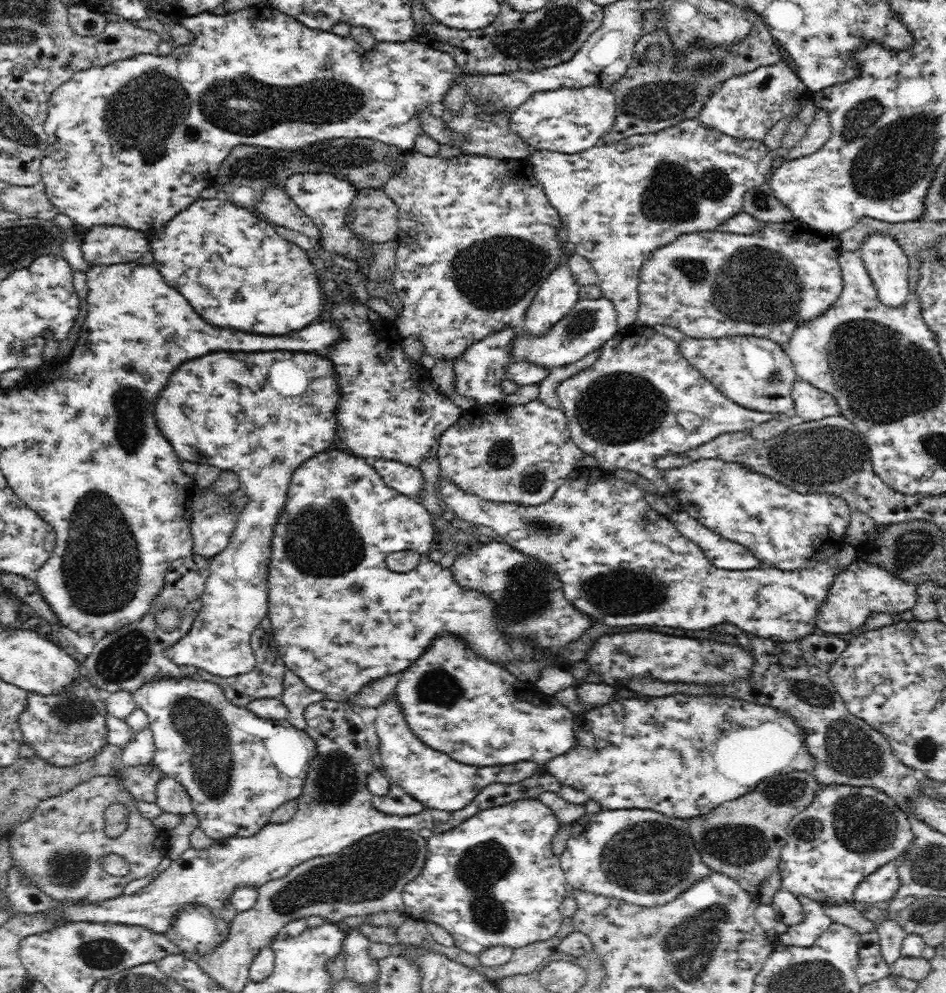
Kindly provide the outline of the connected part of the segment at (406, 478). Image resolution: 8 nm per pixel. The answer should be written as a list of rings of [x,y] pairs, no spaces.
[[[375,459],[371,463],[390,488],[417,498],[424,482],[422,471],[418,467],[386,459]]]

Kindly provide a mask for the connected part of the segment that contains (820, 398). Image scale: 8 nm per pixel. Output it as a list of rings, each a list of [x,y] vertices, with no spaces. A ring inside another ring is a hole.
[[[796,380],[791,390],[794,420],[814,421],[840,414],[836,399],[809,382]]]

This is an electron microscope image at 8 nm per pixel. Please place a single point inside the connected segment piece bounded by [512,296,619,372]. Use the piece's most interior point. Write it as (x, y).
(591, 322)

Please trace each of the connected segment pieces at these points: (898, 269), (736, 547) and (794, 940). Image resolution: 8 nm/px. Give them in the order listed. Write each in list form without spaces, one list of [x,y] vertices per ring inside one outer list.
[[[870,234],[859,246],[868,274],[882,303],[894,308],[909,298],[909,258],[899,243],[884,234]]]
[[[678,510],[671,514],[670,520],[676,525],[678,532],[688,540],[694,541],[716,566],[729,571],[750,570],[760,565],[760,560],[744,545],[718,536],[708,530],[686,511]]]
[[[796,895],[803,908],[804,918],[800,924],[789,926],[787,932],[779,936],[784,945],[809,947],[833,923],[819,902]]]

